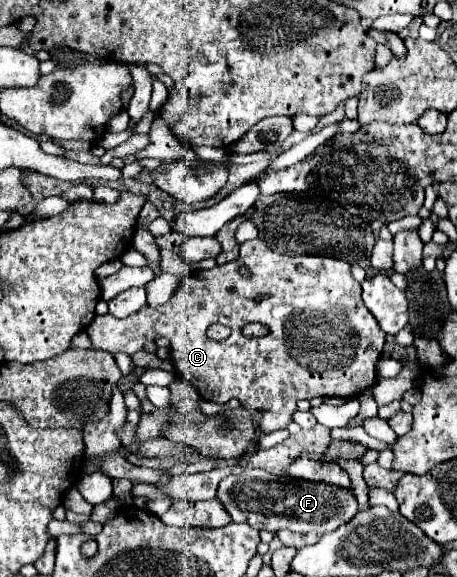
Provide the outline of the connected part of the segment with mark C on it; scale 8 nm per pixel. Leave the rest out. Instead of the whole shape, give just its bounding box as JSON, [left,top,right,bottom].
[87,239,385,459]

